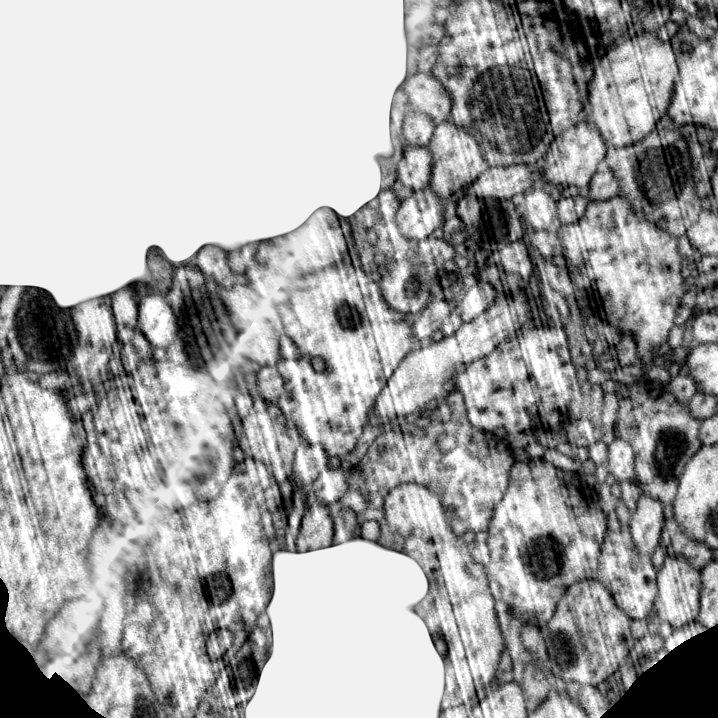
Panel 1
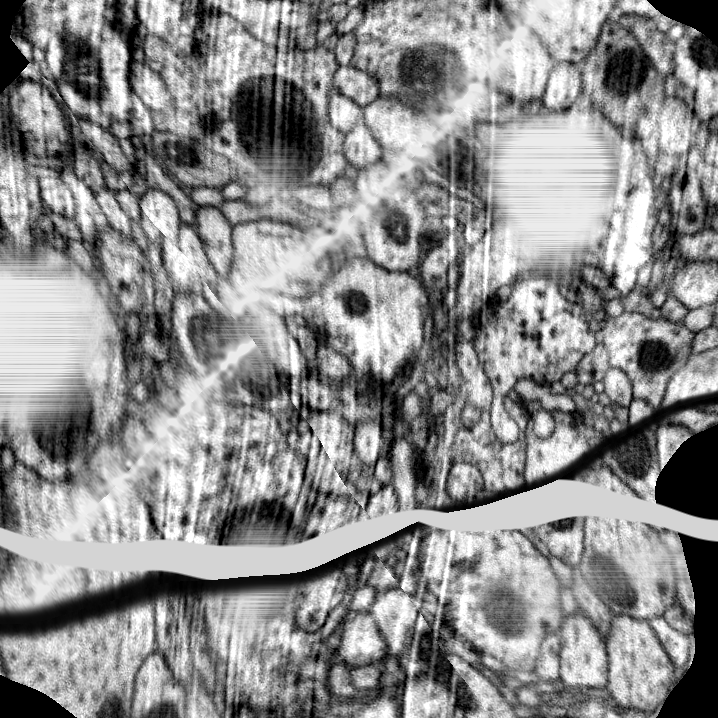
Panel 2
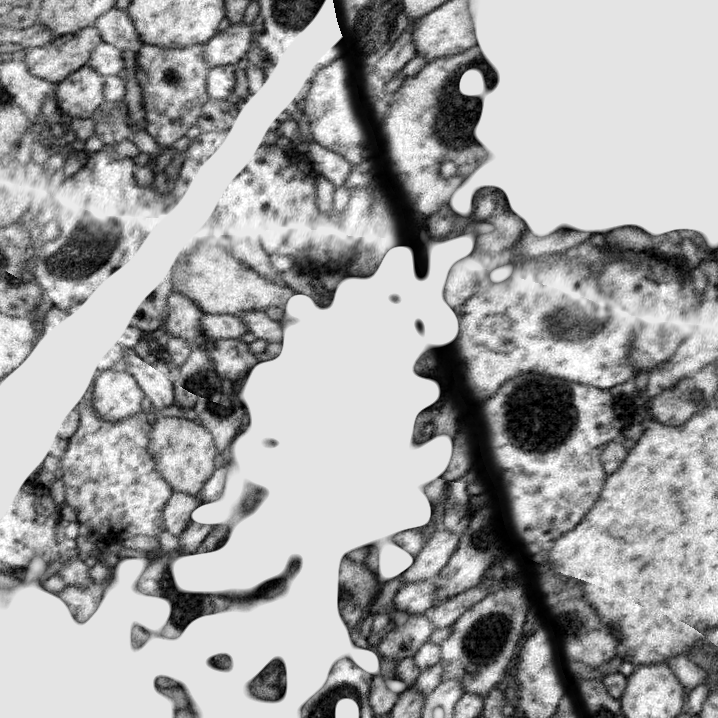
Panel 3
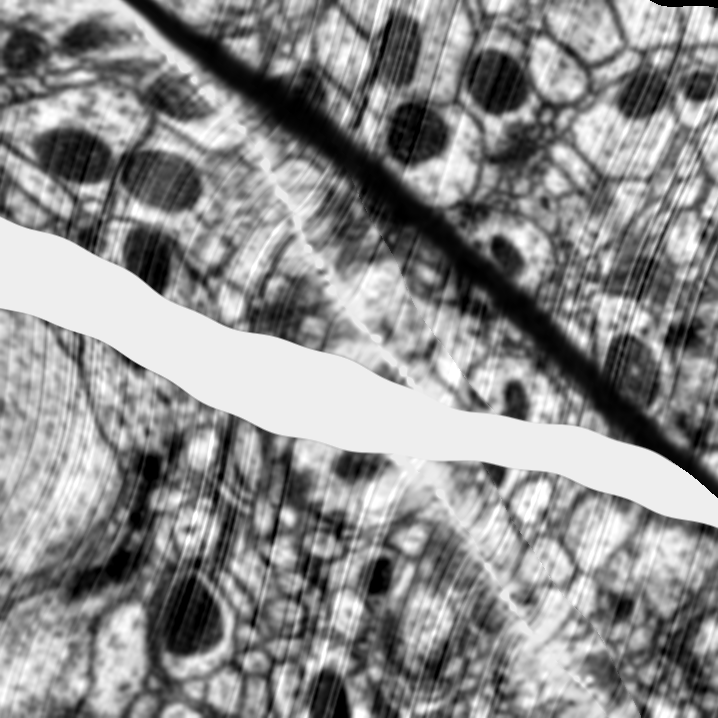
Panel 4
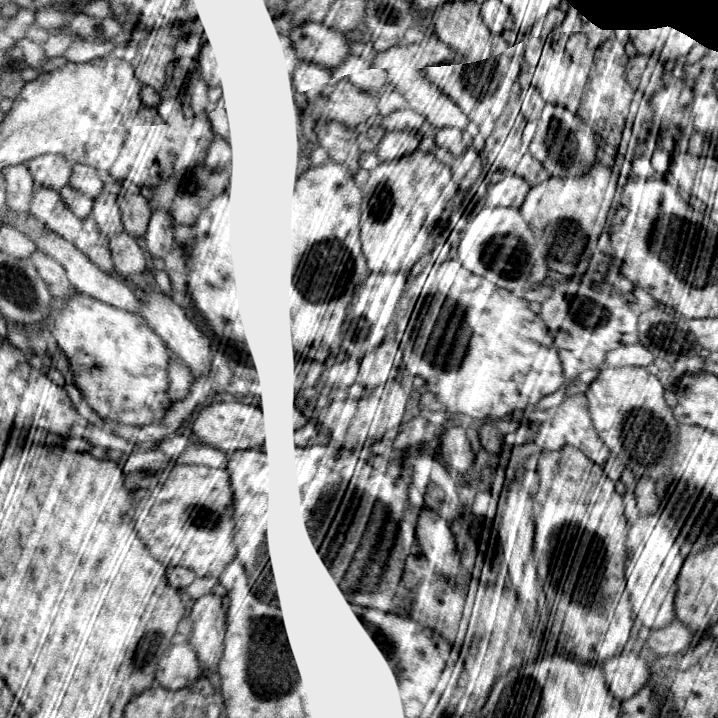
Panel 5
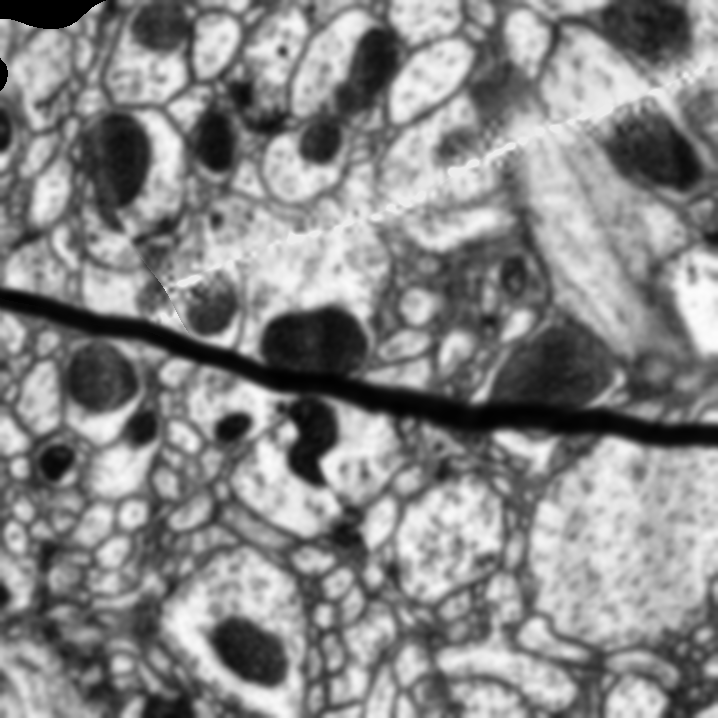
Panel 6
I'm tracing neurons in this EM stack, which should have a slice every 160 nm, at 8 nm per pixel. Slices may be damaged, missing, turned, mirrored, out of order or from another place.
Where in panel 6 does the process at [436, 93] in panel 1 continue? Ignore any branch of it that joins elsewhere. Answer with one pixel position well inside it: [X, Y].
[97, 521]

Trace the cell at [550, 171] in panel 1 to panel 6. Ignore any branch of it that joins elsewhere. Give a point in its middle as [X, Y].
[39, 406]

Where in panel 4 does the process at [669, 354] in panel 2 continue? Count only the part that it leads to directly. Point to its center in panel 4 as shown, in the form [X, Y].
[584, 229]

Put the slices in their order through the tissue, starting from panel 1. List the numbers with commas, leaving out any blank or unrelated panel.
1, 2, 3, 4, 5, 6

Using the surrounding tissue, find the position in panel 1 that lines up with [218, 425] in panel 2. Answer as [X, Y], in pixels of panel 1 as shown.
[158, 375]

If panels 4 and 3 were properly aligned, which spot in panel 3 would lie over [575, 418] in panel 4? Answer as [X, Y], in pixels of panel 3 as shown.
[230, 420]

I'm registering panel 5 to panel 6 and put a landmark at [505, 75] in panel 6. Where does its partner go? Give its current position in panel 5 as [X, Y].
[614, 627]

